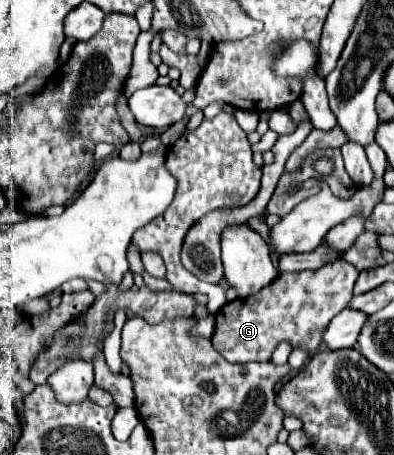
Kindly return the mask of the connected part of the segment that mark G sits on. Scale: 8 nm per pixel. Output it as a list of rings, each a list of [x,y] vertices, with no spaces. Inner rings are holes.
[[[341,259],[319,271],[279,273],[277,279],[259,293],[249,299],[235,299],[219,309],[211,339],[213,347],[229,363],[271,361],[271,353],[281,341],[291,343],[291,347],[301,347],[307,353],[315,353],[323,343],[323,333],[329,321],[351,303],[357,275],[355,267]]]

